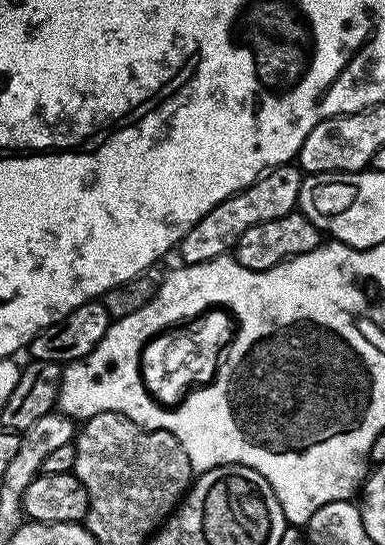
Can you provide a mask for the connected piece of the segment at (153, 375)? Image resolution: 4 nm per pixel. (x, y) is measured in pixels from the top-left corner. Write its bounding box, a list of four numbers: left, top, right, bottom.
[136,314,228,410]

